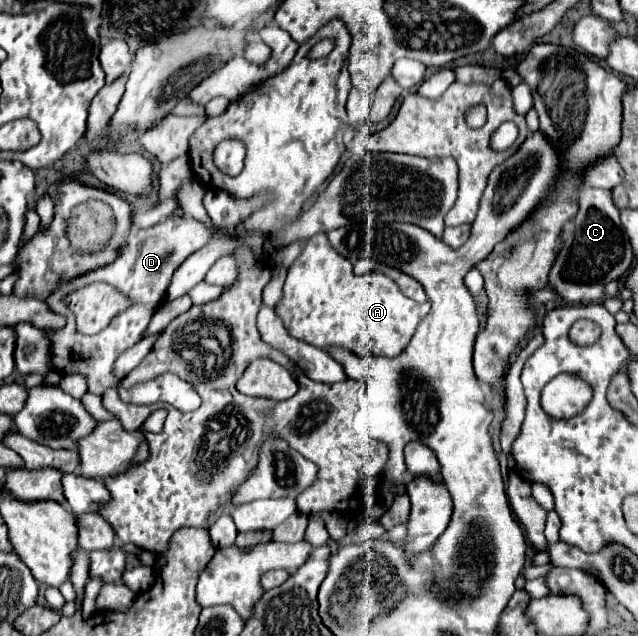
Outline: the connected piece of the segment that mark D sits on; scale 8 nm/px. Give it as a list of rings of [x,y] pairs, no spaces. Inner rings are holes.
[[[169,216],[167,220],[139,230],[135,234],[129,236],[127,244],[123,246],[119,258],[109,264],[107,268],[99,268],[95,272],[89,272],[87,276],[79,276],[79,280],[73,280],[71,284],[63,284],[59,286],[45,302],[53,308],[53,312],[61,314],[67,318],[67,324],[63,330],[59,332],[51,332],[51,340],[53,340],[53,356],[55,356],[55,370],[59,370],[61,374],[85,374],[87,382],[89,382],[89,392],[91,394],[103,394],[105,388],[109,386],[117,386],[119,378],[115,378],[111,374],[113,362],[117,360],[117,356],[131,348],[133,344],[137,344],[141,340],[143,330],[147,328],[155,308],[161,304],[163,300],[163,292],[167,290],[167,284],[171,280],[171,274],[175,272],[175,268],[179,268],[179,264],[193,252],[201,250],[209,240],[211,240],[211,232],[215,232],[213,228],[207,228],[201,220],[193,218],[193,216]],[[95,282],[107,282],[111,286],[115,286],[117,290],[121,290],[123,294],[127,294],[133,300],[133,306],[119,314],[107,330],[95,334],[95,336],[85,336],[81,332],[75,330],[73,324],[73,314],[69,312],[69,308],[65,306],[63,298],[69,296],[71,292],[95,284]]]

